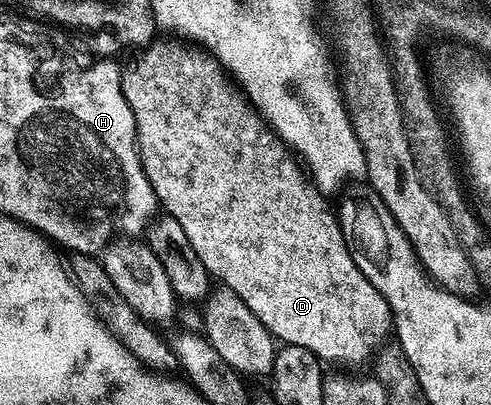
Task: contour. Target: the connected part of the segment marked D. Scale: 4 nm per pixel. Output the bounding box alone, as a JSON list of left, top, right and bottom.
[120,37,393,364]

